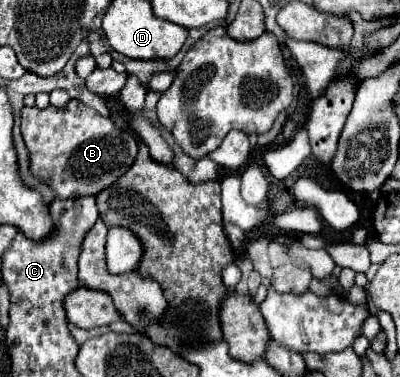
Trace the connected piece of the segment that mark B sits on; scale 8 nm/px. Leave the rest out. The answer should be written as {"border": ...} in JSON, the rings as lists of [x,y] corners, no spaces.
{"border":[[[71,100],[65,108],[49,106],[45,110],[39,110],[37,106],[33,108],[25,106],[21,112],[21,134],[31,154],[31,172],[41,180],[49,182],[51,188],[61,198],[69,198],[73,194],[81,196],[99,194],[103,188],[109,188],[119,176],[123,176],[137,156],[137,140],[133,134],[117,128],[111,118],[99,116],[93,108],[85,106],[79,100]]]}

